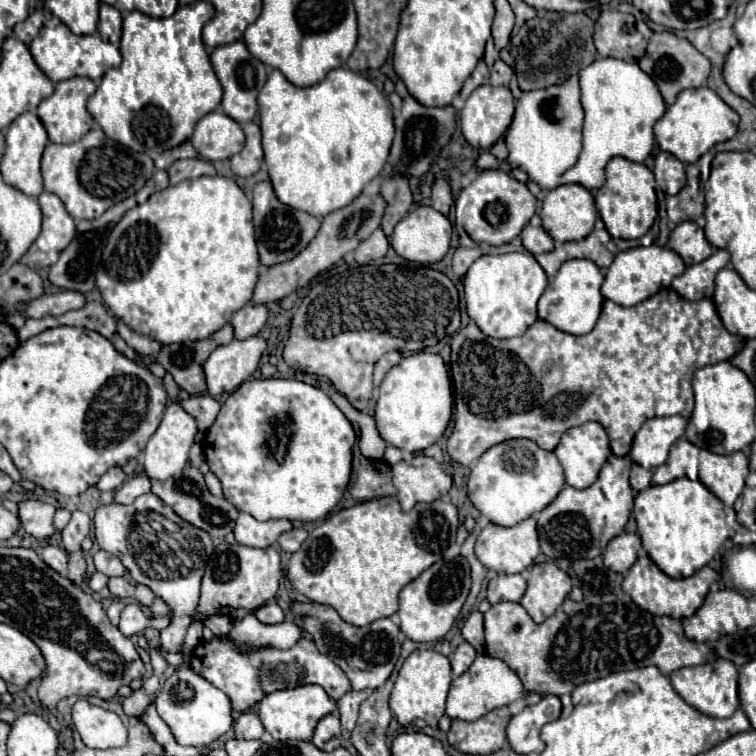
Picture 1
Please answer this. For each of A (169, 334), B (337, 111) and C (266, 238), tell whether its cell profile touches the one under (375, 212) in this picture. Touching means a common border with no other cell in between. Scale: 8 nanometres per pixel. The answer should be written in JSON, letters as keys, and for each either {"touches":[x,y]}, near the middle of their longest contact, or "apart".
{"A":{"touches":[255,286]},"B":{"touches":[343,206]},"C":{"touches":[300,251]}}

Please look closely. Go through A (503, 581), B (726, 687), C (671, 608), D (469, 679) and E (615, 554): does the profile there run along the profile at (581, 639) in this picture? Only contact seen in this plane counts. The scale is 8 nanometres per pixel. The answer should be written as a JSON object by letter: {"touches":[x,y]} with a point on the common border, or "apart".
{"A":{"touches":[507,601]},"B":{"touches":[690,665]},"C":{"touches":[655,614]},"D":{"touches":[509,667]},"E":"apart"}

